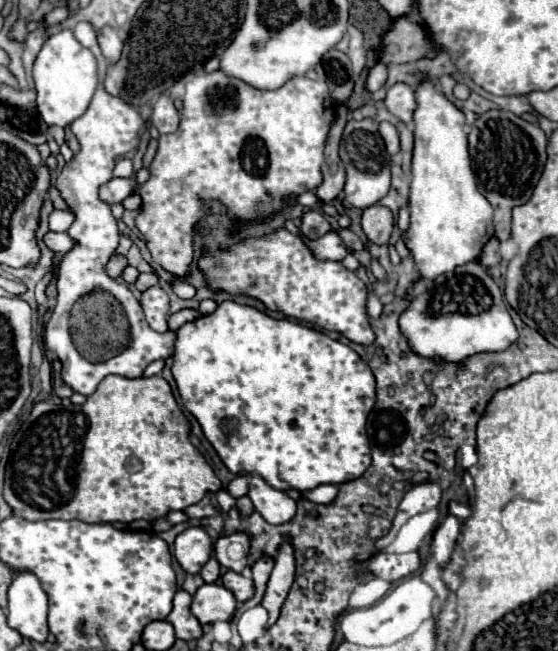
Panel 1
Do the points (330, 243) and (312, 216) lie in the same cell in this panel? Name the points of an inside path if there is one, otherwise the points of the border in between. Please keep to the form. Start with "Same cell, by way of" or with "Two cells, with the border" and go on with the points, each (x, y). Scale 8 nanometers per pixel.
Two cells, with the border (299, 228), (304, 236), (312, 240), (333, 231)

